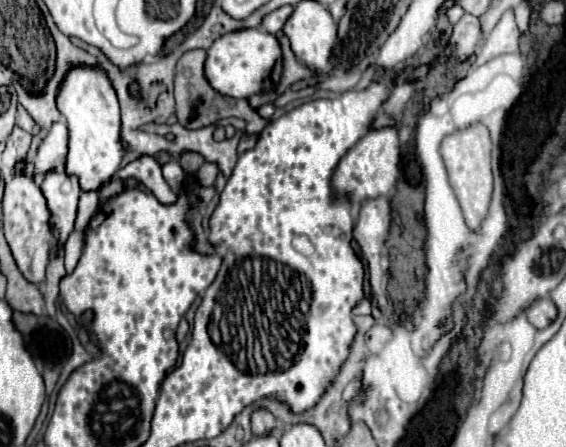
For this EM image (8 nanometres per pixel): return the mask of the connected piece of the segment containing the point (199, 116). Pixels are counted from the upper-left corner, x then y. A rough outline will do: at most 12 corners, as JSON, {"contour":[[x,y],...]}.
{"contour":[[206,50],[176,66],[178,124],[188,130],[222,118],[246,120],[258,134],[268,120],[246,100],[218,94],[204,76]]}

